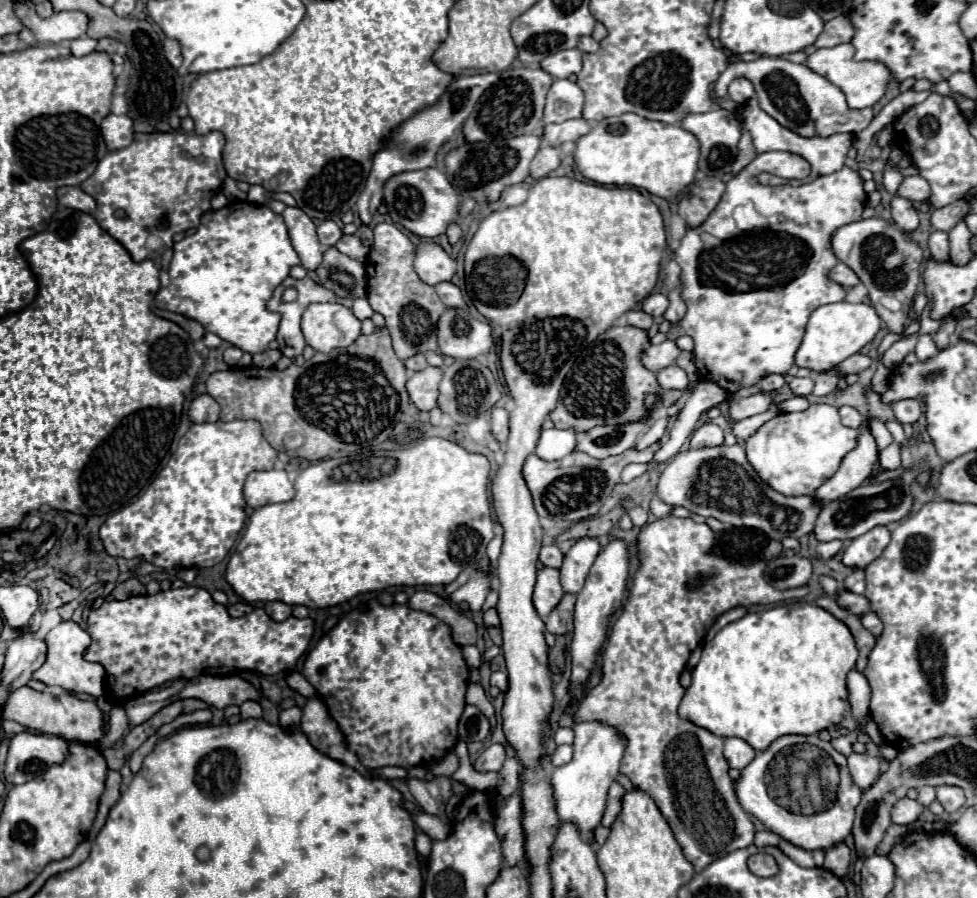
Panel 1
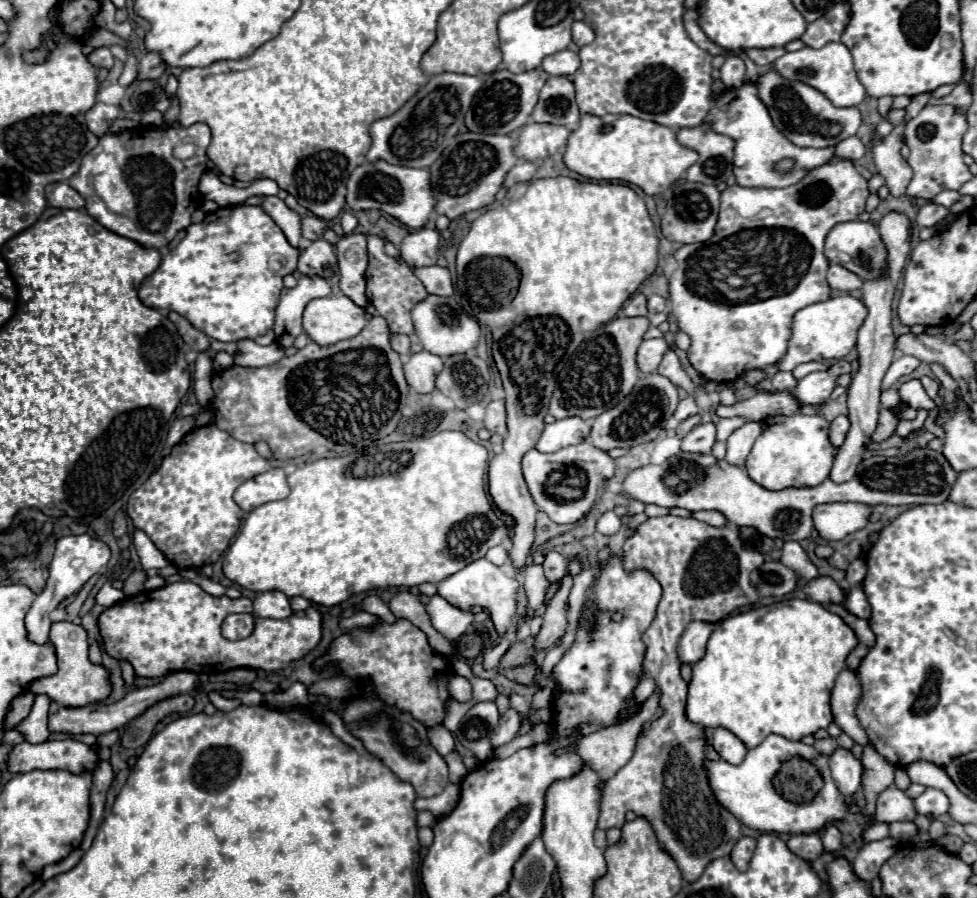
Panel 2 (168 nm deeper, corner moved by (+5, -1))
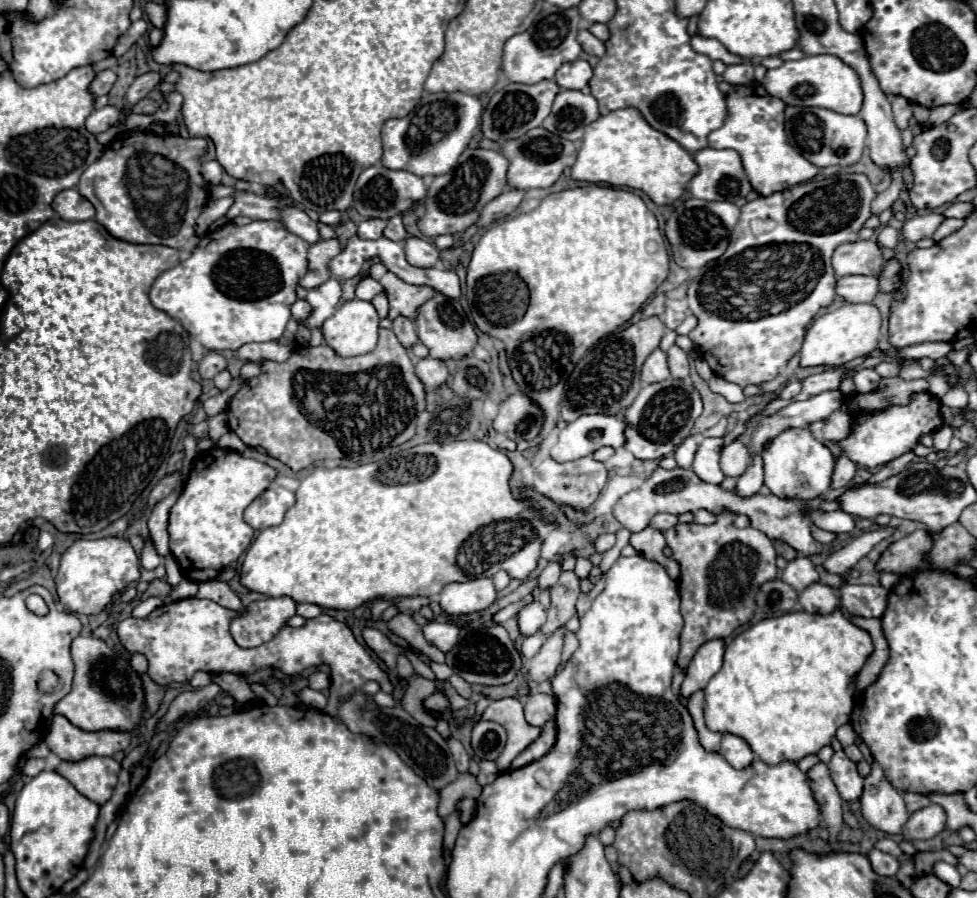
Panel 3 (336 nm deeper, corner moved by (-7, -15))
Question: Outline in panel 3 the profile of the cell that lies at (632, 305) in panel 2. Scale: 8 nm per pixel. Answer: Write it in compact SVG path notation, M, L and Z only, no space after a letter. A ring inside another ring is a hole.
M656 293L642 309L642 315L644 317L652 317L652 315L662 315L664 313L664 301L666 301L666 295L664 293Z

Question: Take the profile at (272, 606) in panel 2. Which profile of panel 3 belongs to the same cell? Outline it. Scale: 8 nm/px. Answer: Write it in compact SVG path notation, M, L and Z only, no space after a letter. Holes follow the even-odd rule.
M266 597L250 603L242 615L234 617L230 633L240 647L258 647L294 615L296 603L290 597Z

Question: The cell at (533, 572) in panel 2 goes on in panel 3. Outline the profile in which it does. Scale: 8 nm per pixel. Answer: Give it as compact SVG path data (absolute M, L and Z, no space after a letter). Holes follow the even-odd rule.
M550 561L550 563L542 569L542 573L538 575L540 587L542 587L542 589L544 589L544 587L554 587L556 581L558 581L558 577L560 577L560 573L562 573L560 563L558 563L558 561Z

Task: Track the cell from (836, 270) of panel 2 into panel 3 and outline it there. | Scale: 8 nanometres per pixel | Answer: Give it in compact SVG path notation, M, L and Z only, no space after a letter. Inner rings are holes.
M848 275L838 277L836 295L848 303L870 303L878 293L878 279L872 275Z

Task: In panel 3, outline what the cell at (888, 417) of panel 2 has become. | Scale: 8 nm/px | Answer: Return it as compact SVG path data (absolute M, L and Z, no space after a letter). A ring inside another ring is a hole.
M914 393L910 397L908 405L890 405L878 411L858 411L852 413L852 427L850 435L836 441L836 445L842 449L842 453L854 461L856 465L874 469L880 465L886 465L900 455L912 451L920 437L932 431L938 431L944 425L942 413L940 413L940 399L930 393Z

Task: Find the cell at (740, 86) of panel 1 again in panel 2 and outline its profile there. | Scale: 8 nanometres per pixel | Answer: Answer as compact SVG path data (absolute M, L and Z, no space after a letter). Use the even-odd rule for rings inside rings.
M726 57L726 63L720 69L720 81L726 89L738 89L746 81L746 65L738 57Z

